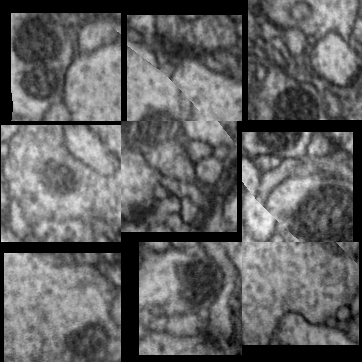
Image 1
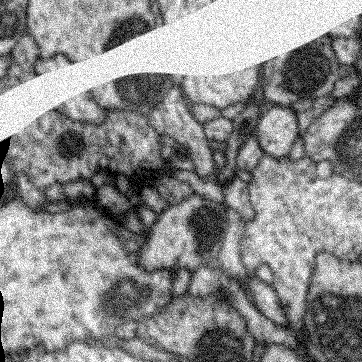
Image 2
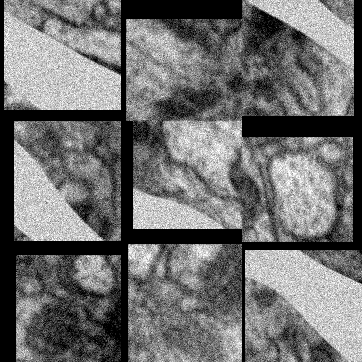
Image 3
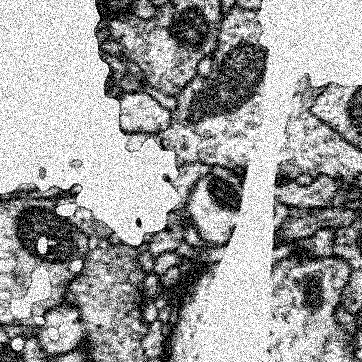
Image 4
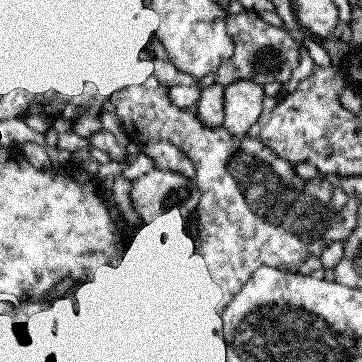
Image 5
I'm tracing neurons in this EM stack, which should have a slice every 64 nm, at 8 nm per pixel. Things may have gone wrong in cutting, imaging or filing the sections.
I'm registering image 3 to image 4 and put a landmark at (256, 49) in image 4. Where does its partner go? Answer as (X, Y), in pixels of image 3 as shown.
(222, 357)

